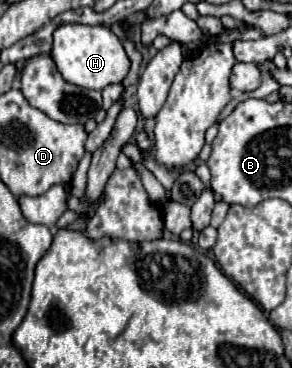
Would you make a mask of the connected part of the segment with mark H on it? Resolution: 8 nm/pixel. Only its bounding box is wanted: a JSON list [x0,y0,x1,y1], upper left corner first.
[51,24,129,90]

